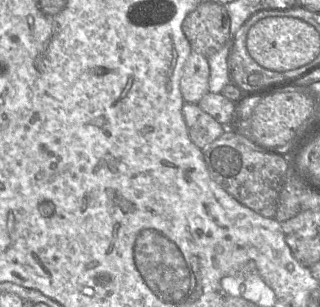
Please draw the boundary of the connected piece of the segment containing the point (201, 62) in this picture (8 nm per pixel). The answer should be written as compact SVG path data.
M192 51L184 66L180 81L184 103L199 103L203 96L209 92L209 77L208 58Z

